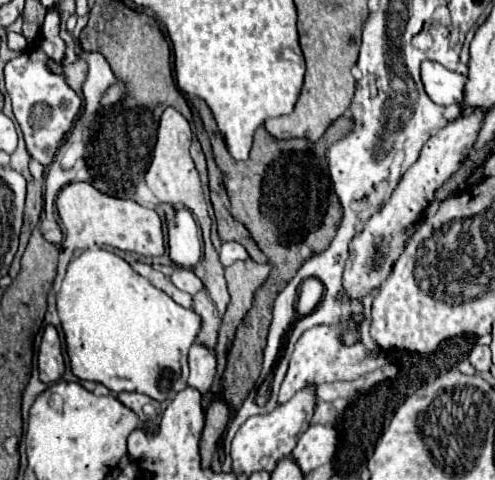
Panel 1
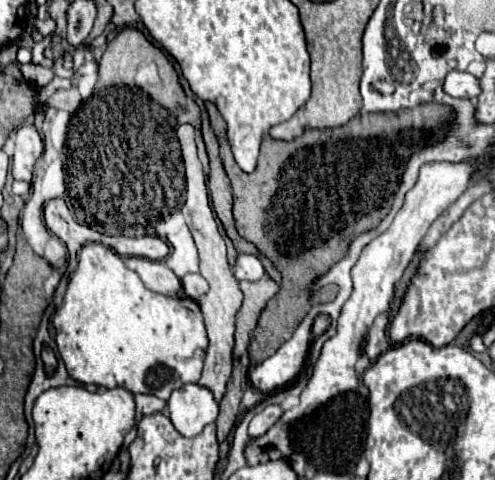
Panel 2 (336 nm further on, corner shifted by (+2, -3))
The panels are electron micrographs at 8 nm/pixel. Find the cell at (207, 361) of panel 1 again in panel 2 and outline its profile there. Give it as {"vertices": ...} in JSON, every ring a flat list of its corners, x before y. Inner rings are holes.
{"vertices":[[187,384,167,400,169,418,181,436,197,436,207,424,217,420,219,406,213,394,199,384]]}

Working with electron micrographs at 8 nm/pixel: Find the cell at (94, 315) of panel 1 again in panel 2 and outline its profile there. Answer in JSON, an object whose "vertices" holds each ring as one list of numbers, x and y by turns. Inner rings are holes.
{"vertices":[[87,244,79,254,79,266,71,274,65,300,52,318,57,350,67,366,67,374,81,384,97,384,105,388,127,388,137,394,153,394,167,400,175,388,197,384,207,352,207,332,199,304,189,298,169,298,145,288,139,276,129,270,121,256,103,246]]}

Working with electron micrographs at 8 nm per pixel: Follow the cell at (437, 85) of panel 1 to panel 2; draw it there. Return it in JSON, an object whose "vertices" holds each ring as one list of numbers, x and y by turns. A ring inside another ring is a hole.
{"vertices":[[451,70,445,78,445,84,443,84,443,90,449,94,449,96,455,96,455,98,469,98,469,100,475,100,479,96,479,80,469,74,469,72,459,72,459,70]]}

